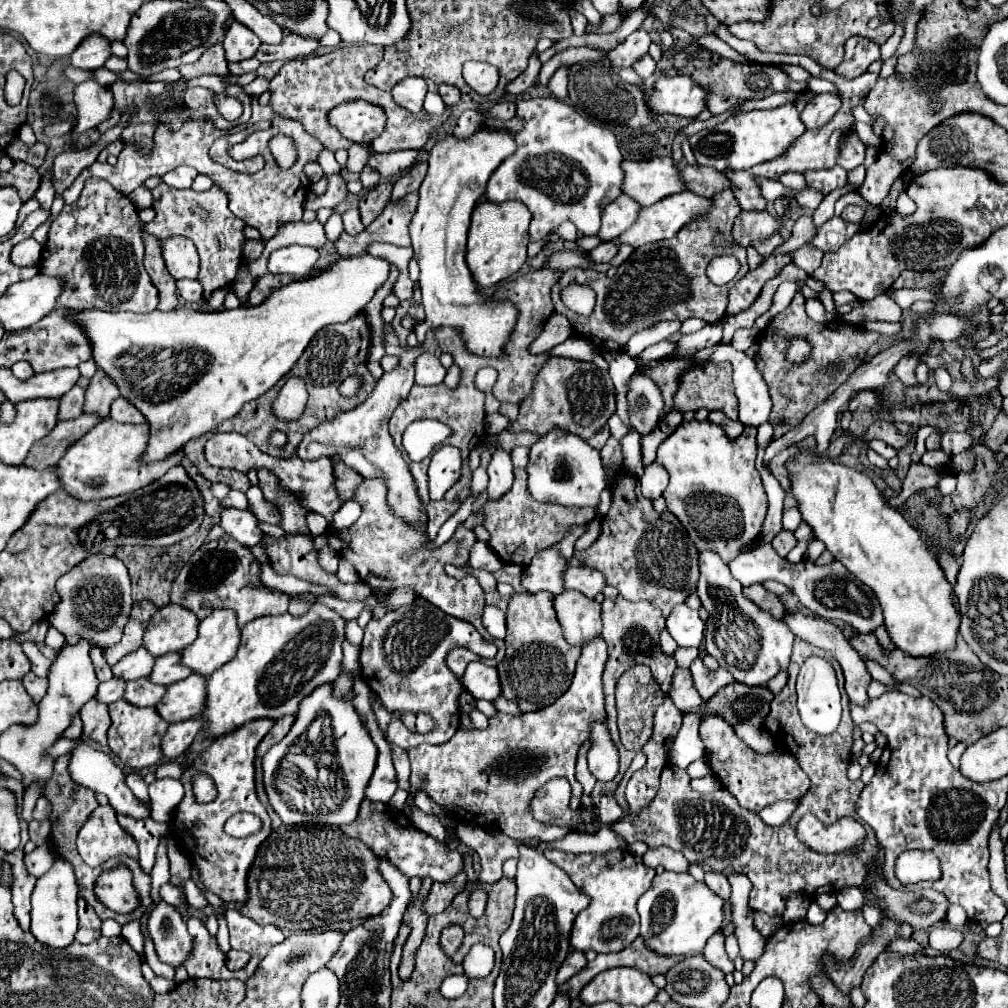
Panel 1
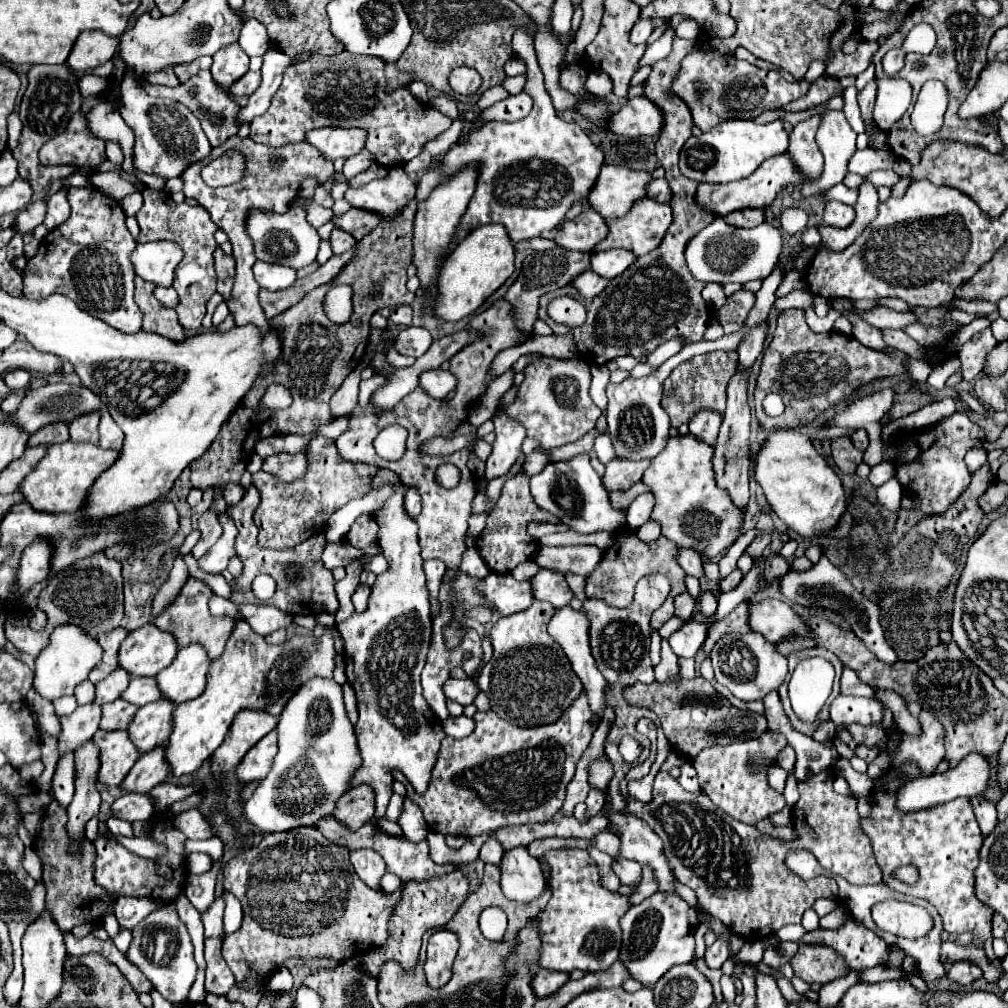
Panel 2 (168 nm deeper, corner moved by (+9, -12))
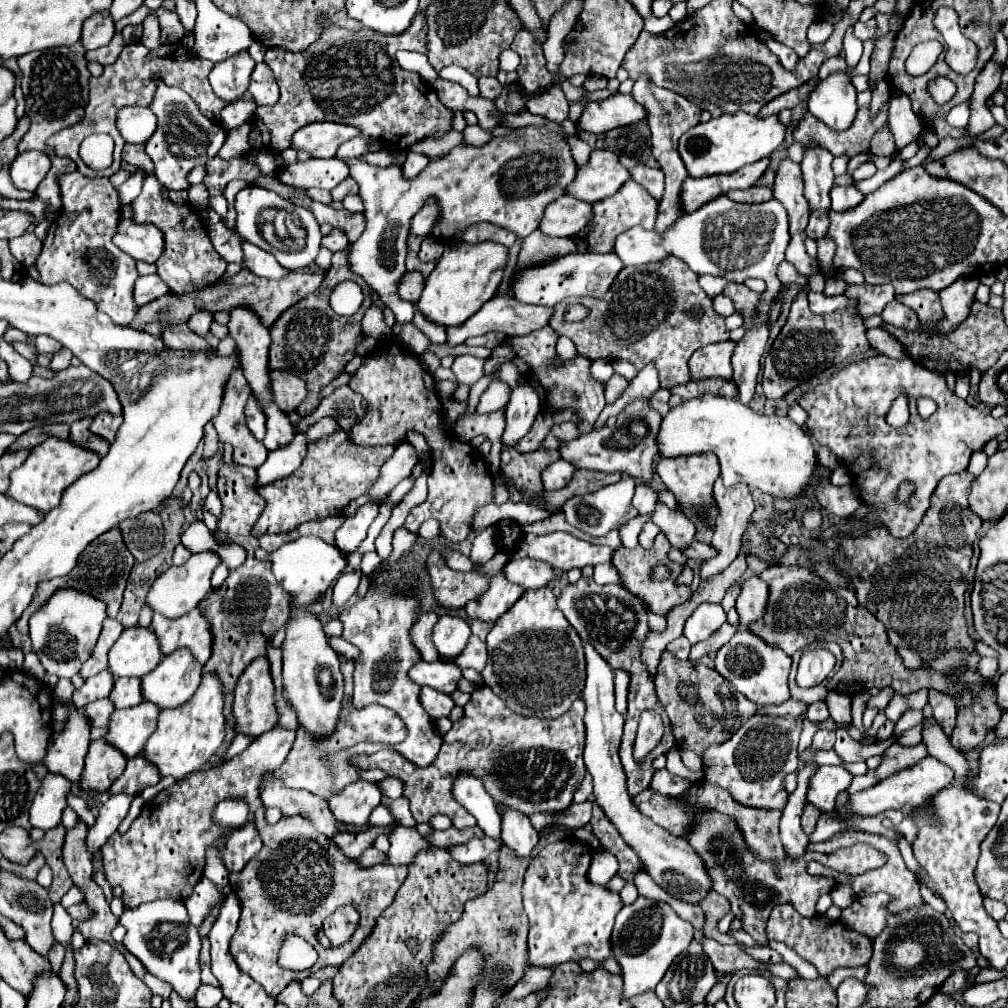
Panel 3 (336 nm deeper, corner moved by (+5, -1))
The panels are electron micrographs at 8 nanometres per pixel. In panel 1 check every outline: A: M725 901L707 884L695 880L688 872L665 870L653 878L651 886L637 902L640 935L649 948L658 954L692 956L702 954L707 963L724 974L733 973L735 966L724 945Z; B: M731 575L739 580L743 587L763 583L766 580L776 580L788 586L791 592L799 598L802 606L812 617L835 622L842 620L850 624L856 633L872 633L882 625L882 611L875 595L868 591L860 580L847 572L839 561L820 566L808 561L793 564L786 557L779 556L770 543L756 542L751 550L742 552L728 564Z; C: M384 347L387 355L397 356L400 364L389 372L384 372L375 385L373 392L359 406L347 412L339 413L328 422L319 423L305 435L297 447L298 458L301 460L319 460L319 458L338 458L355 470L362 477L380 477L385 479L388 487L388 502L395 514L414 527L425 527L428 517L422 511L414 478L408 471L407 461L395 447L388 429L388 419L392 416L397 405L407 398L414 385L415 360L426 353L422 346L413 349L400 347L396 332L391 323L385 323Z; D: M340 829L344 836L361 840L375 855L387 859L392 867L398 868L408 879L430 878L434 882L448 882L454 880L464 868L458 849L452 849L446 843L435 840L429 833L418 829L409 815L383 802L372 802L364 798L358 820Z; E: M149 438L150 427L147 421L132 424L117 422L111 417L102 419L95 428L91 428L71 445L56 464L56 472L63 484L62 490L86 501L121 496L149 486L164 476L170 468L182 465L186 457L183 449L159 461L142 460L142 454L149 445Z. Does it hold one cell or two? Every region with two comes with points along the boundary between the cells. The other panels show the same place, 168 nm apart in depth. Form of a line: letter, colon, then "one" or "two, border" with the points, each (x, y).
A: two, border (721, 931), (717, 931), (706, 942), (702, 953)
B: one
C: one
D: one
E: one

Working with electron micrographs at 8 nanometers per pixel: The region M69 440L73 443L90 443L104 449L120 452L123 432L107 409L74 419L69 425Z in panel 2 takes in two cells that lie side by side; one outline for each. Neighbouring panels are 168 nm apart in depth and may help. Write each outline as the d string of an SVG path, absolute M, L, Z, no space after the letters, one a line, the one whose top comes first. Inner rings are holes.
M107 409L101 410L101 417L99 420L99 445L108 450L120 452L123 446L123 432L114 422L110 412Z
M94 412L74 419L69 425L69 440L73 443L99 445L99 420L101 413Z

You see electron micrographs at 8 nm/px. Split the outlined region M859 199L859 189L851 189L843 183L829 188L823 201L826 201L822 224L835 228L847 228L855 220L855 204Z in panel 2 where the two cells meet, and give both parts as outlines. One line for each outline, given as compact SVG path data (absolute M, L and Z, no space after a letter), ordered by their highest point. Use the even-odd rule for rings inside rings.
M838 183L834 187L829 188L829 191L823 197L823 201L836 200L850 207L855 207L857 199L859 199L859 189L848 188L843 183Z
M836 200L827 201L825 205L822 224L835 228L847 228L855 220L855 207L847 206Z

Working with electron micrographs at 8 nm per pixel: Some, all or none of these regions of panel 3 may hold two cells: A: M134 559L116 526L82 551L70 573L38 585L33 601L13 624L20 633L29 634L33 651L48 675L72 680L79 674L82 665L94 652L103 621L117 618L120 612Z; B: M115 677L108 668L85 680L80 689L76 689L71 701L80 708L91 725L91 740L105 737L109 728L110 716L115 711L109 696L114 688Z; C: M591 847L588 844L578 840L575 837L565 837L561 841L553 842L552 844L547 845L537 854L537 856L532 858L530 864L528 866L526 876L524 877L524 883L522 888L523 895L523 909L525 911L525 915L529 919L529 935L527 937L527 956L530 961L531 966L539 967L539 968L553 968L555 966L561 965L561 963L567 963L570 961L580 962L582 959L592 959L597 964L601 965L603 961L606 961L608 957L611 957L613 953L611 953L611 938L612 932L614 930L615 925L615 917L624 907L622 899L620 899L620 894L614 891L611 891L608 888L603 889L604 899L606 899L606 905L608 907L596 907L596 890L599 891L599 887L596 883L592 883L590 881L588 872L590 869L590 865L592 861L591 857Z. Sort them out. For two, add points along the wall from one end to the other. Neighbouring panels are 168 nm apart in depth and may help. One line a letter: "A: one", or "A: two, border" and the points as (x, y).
A: two, border (107, 617), (105, 605), (98, 598), (79, 589), (58, 588), (29, 617), (29, 633)
B: two, border (108, 697), (91, 701), (80, 708)
C: one

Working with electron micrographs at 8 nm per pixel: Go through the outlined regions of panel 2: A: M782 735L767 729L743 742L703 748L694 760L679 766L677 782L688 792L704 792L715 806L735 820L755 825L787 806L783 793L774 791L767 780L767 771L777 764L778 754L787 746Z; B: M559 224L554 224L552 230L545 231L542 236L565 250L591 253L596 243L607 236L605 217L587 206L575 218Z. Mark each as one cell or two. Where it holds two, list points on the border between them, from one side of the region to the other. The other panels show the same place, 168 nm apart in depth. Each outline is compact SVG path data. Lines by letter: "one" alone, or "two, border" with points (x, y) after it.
A: two, border (691, 761), (696, 776), (701, 790)
B: one

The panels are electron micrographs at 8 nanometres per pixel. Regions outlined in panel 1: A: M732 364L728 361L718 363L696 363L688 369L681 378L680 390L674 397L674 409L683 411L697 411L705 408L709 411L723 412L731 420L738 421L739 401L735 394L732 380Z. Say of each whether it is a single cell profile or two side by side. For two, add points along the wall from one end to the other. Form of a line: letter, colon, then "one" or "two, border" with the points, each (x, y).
A: one

